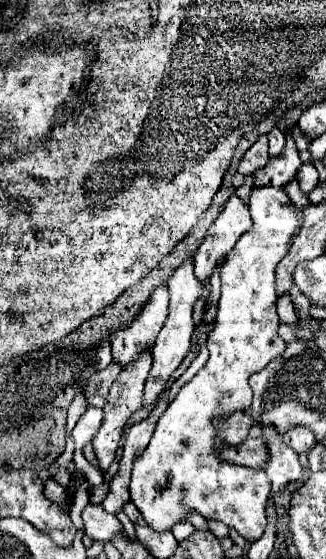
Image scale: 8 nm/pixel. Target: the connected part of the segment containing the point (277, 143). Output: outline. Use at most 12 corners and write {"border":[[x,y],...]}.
{"border":[[278,128],[268,132],[270,156],[280,156],[284,152],[284,132]]}

